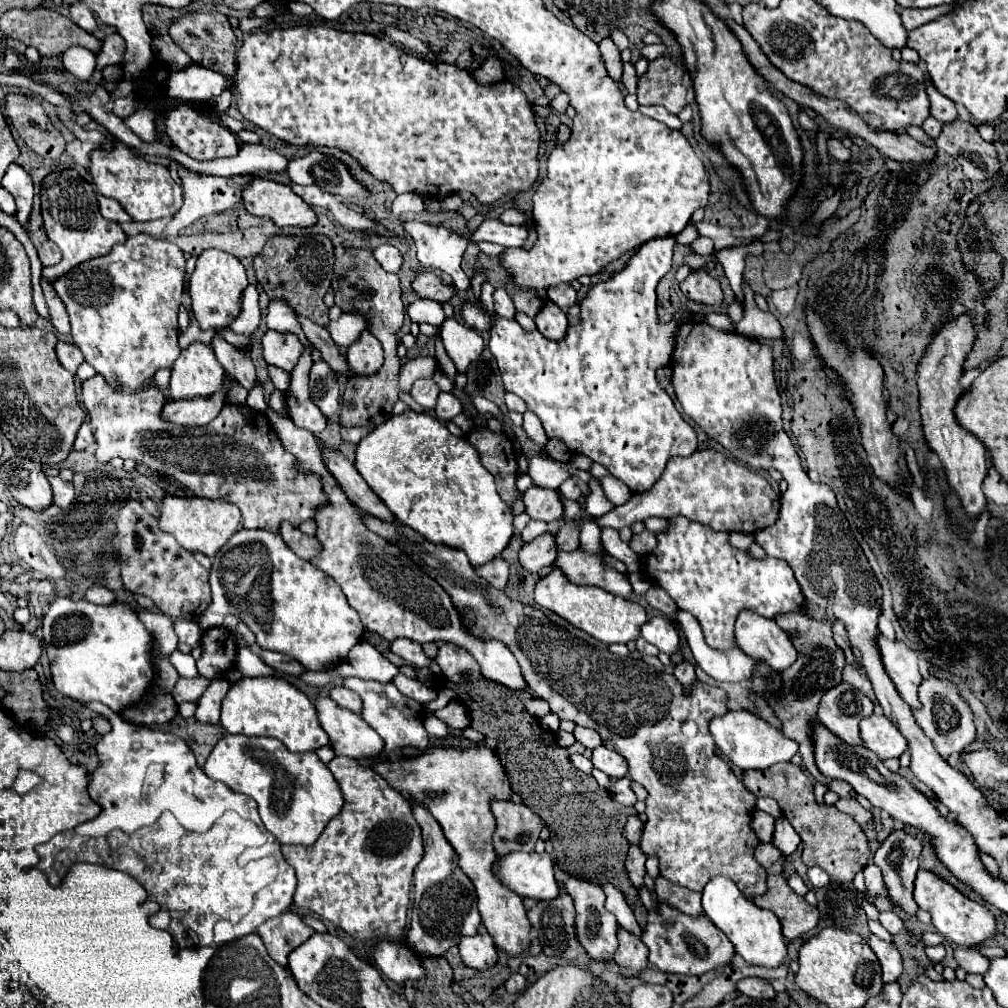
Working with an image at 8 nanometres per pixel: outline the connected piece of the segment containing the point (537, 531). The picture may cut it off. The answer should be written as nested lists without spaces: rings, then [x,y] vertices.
[[[532,519],[532,521],[524,527],[524,531],[522,531],[522,539],[524,539],[524,541],[532,541],[532,539],[536,539],[538,535],[542,535],[542,533],[546,533],[546,531],[548,531],[548,525],[546,525],[544,521]]]

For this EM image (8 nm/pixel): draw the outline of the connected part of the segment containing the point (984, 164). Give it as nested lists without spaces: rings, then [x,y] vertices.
[[[956,119],[954,123],[944,125],[936,145],[962,165],[962,171],[970,181],[988,181],[1000,173],[996,147],[986,143],[972,123]]]

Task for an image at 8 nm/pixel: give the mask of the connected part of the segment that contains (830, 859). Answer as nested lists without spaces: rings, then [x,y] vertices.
[[[790,761],[768,767],[766,771],[744,771],[744,785],[756,797],[772,797],[778,801],[784,817],[796,829],[802,839],[804,853],[802,861],[808,867],[822,867],[834,881],[852,883],[856,873],[862,871],[870,859],[870,845],[862,827],[853,817],[838,811],[834,805],[820,805],[814,795],[814,785],[806,771]]]

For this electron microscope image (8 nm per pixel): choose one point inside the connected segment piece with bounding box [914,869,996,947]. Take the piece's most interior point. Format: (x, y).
(960, 920)

